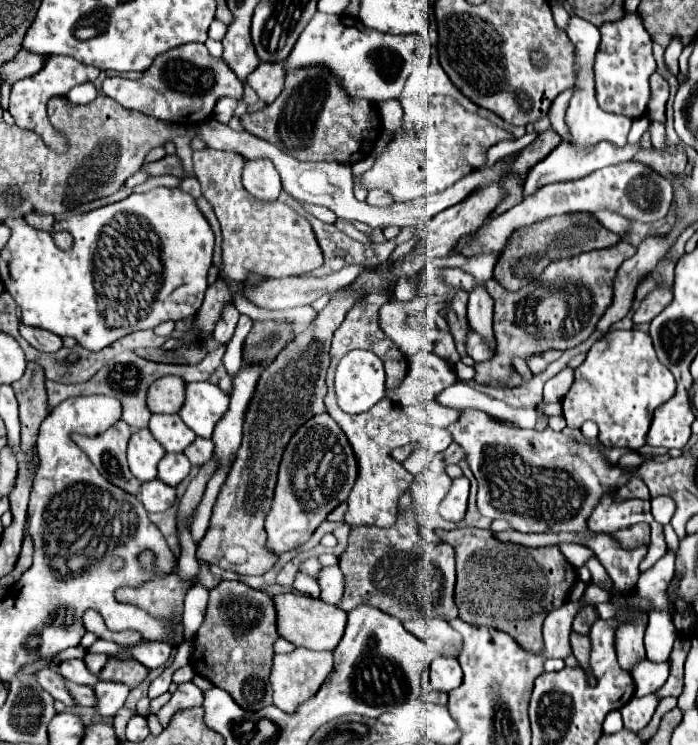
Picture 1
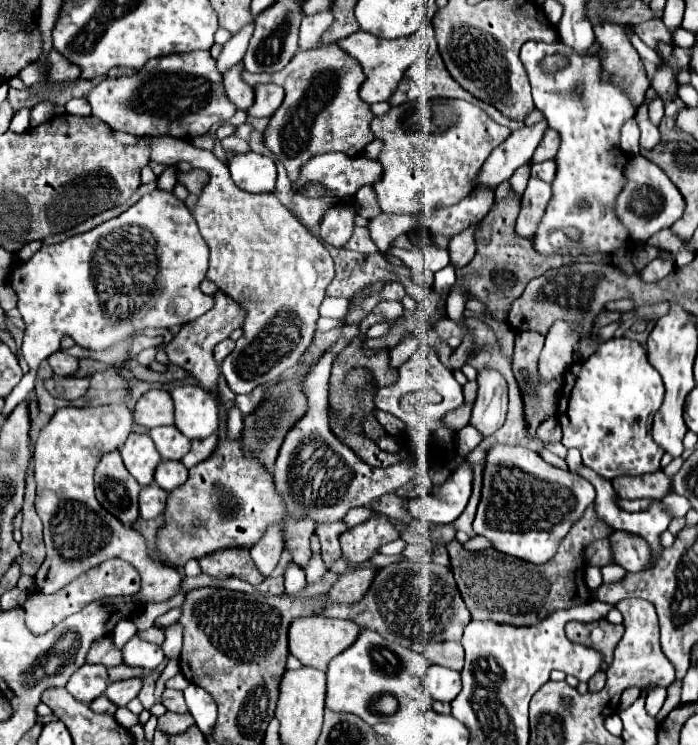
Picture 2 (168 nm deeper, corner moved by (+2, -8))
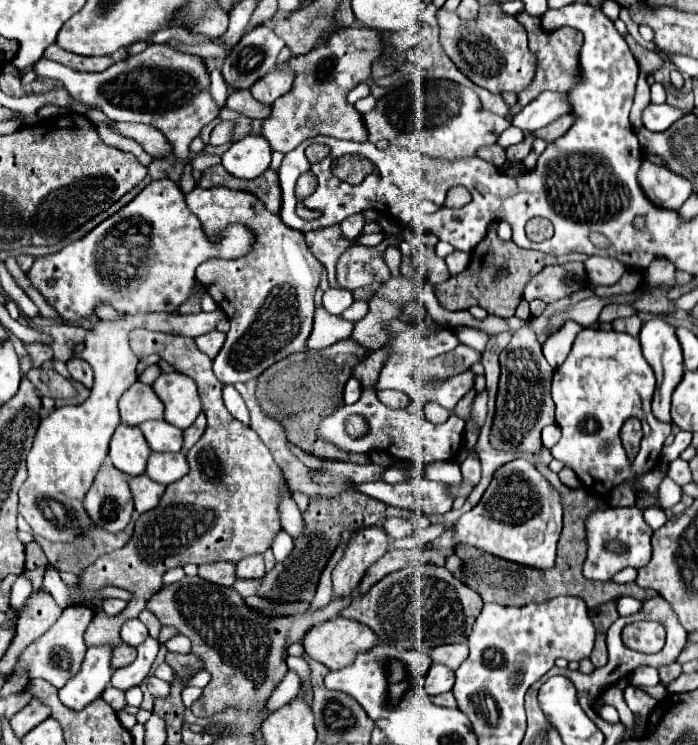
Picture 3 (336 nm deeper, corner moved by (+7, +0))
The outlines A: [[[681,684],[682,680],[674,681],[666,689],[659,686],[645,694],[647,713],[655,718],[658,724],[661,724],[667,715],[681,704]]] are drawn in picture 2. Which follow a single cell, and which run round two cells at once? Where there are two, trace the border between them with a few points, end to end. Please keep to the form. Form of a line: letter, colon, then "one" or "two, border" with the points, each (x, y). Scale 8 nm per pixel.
A: two, border (666, 689), (665, 700), (655, 717)

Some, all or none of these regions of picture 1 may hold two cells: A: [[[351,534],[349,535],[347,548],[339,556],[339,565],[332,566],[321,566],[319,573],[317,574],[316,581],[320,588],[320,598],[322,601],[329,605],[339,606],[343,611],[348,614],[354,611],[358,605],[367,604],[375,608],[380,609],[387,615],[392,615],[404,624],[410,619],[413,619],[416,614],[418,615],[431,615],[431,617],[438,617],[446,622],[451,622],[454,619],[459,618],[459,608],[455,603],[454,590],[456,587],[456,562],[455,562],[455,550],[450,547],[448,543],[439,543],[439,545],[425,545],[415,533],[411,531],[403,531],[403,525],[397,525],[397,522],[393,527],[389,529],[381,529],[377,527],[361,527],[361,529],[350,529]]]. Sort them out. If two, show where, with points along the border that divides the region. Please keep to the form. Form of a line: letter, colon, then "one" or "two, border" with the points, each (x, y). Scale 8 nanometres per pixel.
A: two, border (339, 565), (343, 576), (343, 590), (337, 603), (338, 605)

